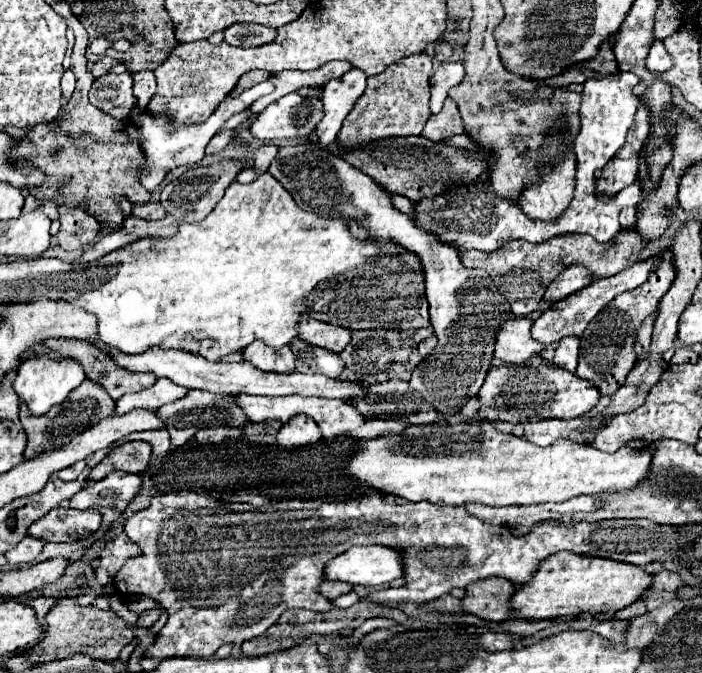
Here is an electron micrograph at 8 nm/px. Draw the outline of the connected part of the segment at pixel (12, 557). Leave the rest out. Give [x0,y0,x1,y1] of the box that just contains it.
[6,535,46,565]

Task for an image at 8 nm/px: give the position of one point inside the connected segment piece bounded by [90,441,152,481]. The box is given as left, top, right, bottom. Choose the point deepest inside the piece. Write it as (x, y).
(134, 456)

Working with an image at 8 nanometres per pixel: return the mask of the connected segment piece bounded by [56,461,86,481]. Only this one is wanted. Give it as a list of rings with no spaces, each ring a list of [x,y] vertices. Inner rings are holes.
[[[78,461],[78,463],[74,463],[72,467],[66,467],[64,471],[58,471],[56,475],[58,475],[60,479],[64,479],[64,481],[72,481],[72,479],[76,479],[76,477],[80,475],[80,471],[84,469],[84,465],[86,465],[86,461]]]

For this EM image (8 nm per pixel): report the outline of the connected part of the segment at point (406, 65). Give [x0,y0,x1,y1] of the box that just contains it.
[336,53,432,149]

